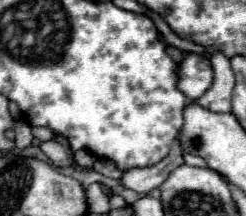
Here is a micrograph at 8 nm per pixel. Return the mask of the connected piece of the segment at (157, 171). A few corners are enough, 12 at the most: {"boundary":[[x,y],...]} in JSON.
{"boundary":[[182,149],[172,151],[152,167],[124,171],[120,185],[148,193],[182,165]]}

